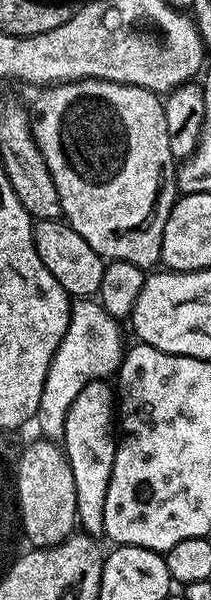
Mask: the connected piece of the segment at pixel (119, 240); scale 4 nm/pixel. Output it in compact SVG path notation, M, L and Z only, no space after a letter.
M83 78L77 82L57 82L47 88L41 89L40 94L30 103L30 115L32 134L37 142L38 150L42 154L46 167L49 168L54 178L54 185L58 190L58 198L61 201L63 217L68 225L98 252L101 258L113 262L129 262L141 268L157 265L160 262L162 252L162 232L166 228L166 220L172 211L172 205L176 203L178 191L176 189L177 163L170 152L170 136L166 136L166 116L164 115L164 103L161 95L147 90L141 86L131 86L121 82L107 82L101 78Z

